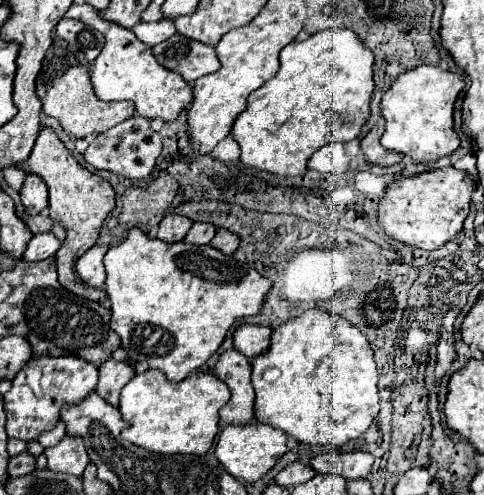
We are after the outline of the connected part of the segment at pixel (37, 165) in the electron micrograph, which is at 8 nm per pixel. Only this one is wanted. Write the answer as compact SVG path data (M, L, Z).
M44 126L38 134L38 140L34 144L34 150L30 152L28 160L16 164L16 168L20 168L26 174L36 174L40 176L46 186L48 186L48 208L50 208L50 218L60 224L66 230L66 240L62 242L62 248L56 252L56 266L58 266L58 280L64 288L68 288L70 292L86 298L86 300L94 300L94 302L104 302L106 290L102 288L88 288L76 274L74 266L76 260L96 244L98 240L98 228L102 226L104 218L112 212L114 208L114 190L108 184L106 178L92 174L90 170L86 170L84 166L80 166L72 152L66 150L66 146L62 144L62 140L56 136L56 132L48 126Z

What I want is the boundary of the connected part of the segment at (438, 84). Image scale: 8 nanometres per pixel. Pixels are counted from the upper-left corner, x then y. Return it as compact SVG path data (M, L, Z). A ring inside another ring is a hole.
M418 66L398 76L390 90L382 98L382 116L386 118L386 130L380 144L388 150L410 156L418 164L430 164L444 156L450 156L460 146L460 138L454 132L452 110L454 102L464 88L464 80L434 66Z

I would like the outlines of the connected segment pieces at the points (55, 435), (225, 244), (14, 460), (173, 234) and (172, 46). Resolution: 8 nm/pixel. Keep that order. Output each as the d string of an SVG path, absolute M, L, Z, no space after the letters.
M60 420L60 424L56 424L56 428L52 428L52 430L48 430L48 432L42 432L38 442L40 442L44 448L48 448L48 446L60 442L62 436L64 436L64 420Z
M218 228L218 230L216 230L216 236L214 236L212 242L210 242L212 248L218 248L218 250L224 252L226 256L234 254L234 252L238 250L238 244L240 244L240 238L238 238L234 232L226 230L226 228Z
M22 452L16 456L10 456L8 460L8 474L10 476L22 476L36 468L36 458L30 452Z
M166 214L160 220L160 228L158 228L156 238L164 240L164 242L180 242L188 234L190 226L192 226L190 218L180 216L180 214Z
M174 34L156 44L152 52L164 68L178 72L190 86L200 76L220 70L220 60L212 46L204 46L196 40L184 38L182 34Z

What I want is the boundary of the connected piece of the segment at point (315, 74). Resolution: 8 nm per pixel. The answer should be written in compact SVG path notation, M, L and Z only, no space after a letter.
M322 30L304 42L292 42L280 52L280 70L264 86L248 96L246 110L232 124L232 136L242 150L242 164L278 176L300 176L306 172L310 156L332 142L350 142L370 116L374 92L374 54L350 30Z

